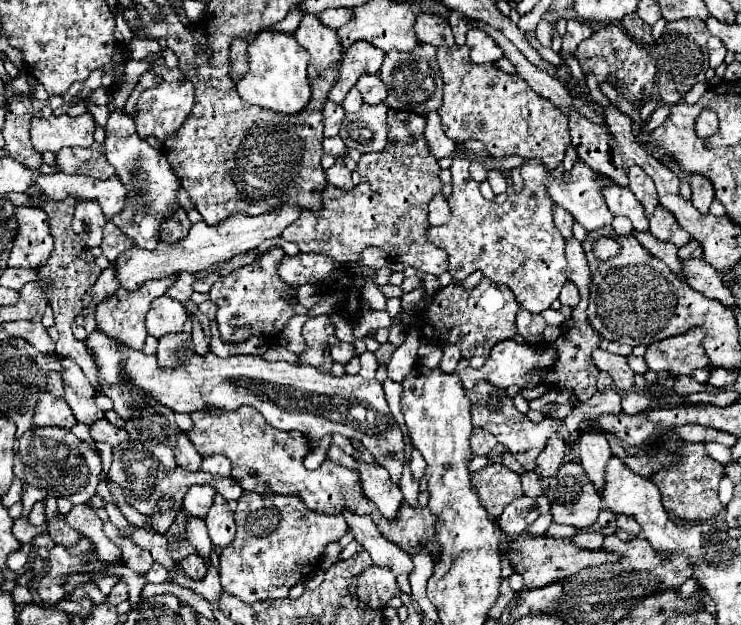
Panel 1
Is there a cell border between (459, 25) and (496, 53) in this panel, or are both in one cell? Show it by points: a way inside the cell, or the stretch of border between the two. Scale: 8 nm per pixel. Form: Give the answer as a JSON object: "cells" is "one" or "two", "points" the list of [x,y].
{"cells":"two","points":[[465,45],[466,32],[471,27]]}

